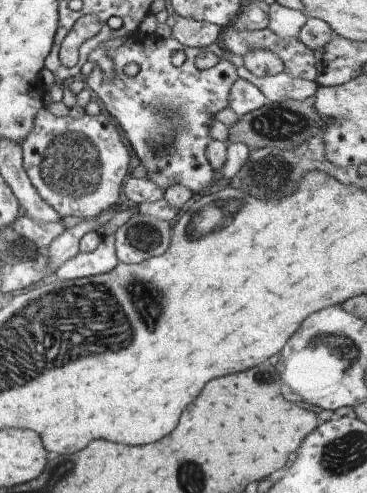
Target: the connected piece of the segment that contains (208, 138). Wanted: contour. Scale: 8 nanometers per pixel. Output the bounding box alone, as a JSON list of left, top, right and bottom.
[84,35,239,197]

